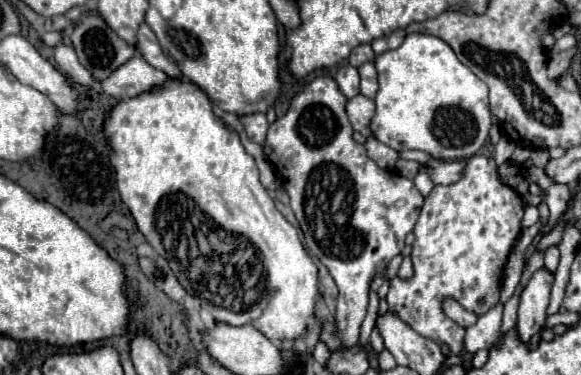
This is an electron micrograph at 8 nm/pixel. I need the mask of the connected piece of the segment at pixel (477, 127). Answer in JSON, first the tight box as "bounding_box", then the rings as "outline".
{"bounding_box":[371,34,491,160],"outline":[[[407,34],[403,44],[387,50],[375,58],[379,74],[379,90],[375,94],[375,116],[371,118],[371,132],[375,138],[393,150],[423,150],[437,160],[467,160],[485,144],[491,128],[491,112],[487,98],[487,84],[479,80],[453,54],[451,46],[431,34]]]}

